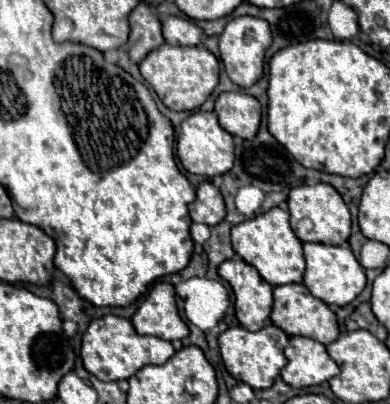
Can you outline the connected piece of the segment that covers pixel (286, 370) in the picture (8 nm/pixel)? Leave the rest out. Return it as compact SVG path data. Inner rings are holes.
M290 338L290 344L284 348L284 356L288 358L288 364L282 368L280 376L292 388L318 386L340 372L338 364L328 356L326 346L312 338Z

